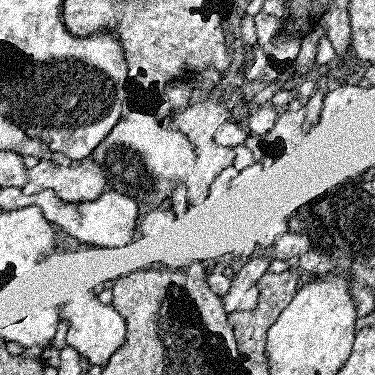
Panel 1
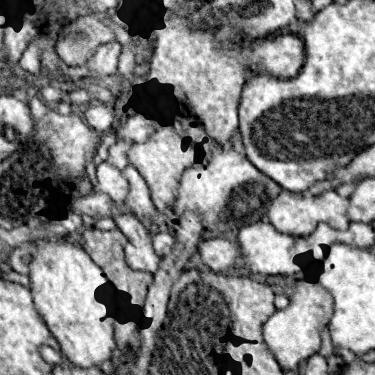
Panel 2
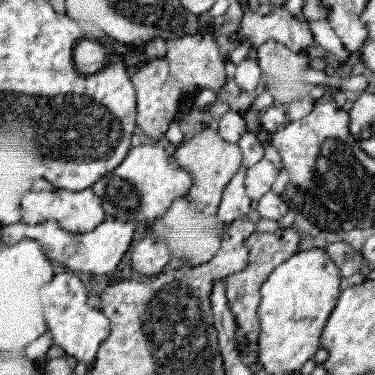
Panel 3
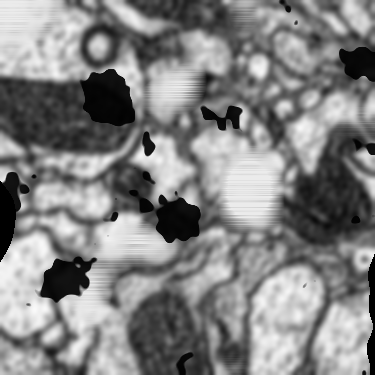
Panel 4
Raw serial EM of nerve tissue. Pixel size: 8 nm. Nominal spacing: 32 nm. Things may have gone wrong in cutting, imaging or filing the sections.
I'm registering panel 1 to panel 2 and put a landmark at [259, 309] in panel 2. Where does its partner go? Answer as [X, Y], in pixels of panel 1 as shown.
[128, 304]

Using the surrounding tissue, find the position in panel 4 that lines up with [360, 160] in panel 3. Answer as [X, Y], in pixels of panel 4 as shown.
[349, 170]

